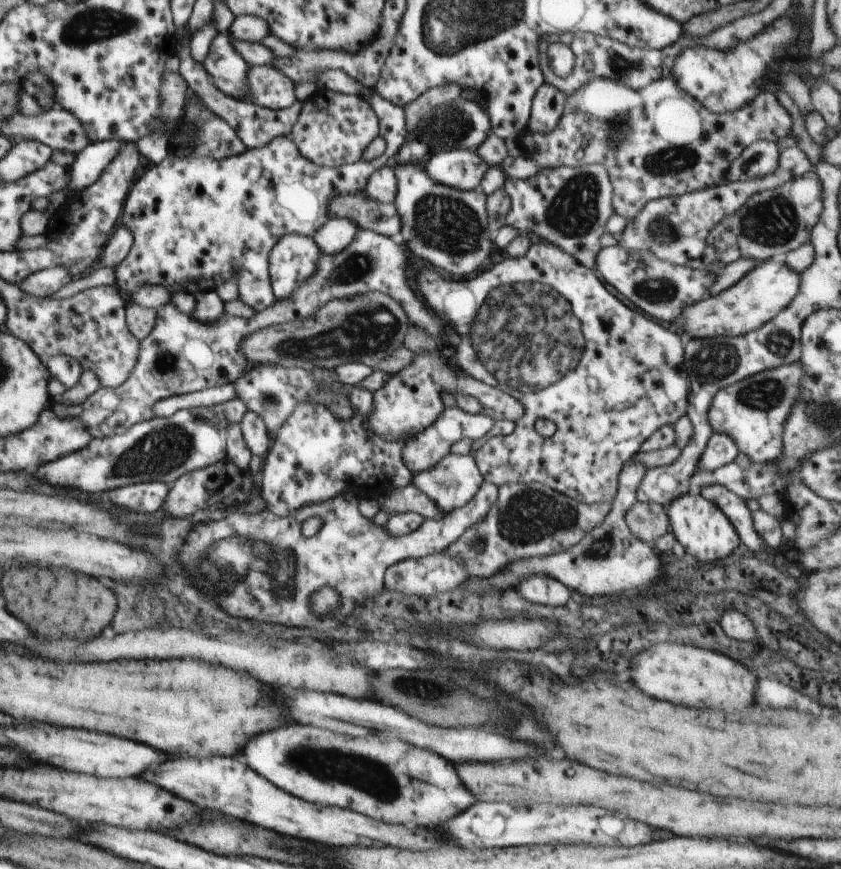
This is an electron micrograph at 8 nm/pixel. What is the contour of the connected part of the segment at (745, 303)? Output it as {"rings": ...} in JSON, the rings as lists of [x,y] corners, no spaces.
{"rings":[[[768,260],[755,266],[730,288],[708,295],[687,306],[675,320],[679,332],[688,332],[692,339],[741,337],[774,318],[798,294],[800,275],[785,264]]]}

